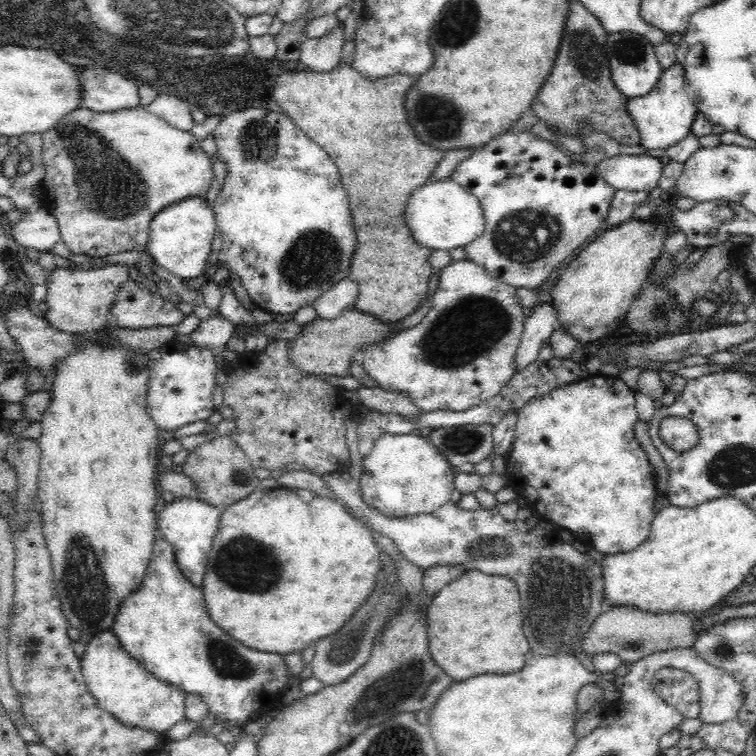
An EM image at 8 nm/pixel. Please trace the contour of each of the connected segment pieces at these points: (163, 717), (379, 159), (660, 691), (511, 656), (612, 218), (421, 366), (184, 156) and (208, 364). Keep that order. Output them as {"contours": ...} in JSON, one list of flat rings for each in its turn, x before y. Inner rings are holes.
{"contours":[[[104,630,92,636,80,662,90,694,99,707,111,712,120,724,163,734,185,718,186,693,150,674,122,648,114,631]],[[342,62,330,72,298,71,285,72,276,76,273,97,288,118,304,131,308,138,319,144,330,159,340,168,340,180,348,192,354,228,358,236,356,252,352,257,349,278,358,284,359,294,354,308,378,321,394,324,416,312,416,306,426,296,428,280,432,276,429,264,432,249,419,245,404,221,404,208,408,196,430,180,444,152,420,142,406,122,404,104,409,88,416,77,396,74,367,80]],[[661,668,652,679,655,693,683,717,698,718,700,687,690,673,677,668]],[[479,570,464,571,462,576,435,594,427,608,428,652,434,664,438,664,438,668,446,672,454,682,480,674,518,672,525,665,525,656,530,650,523,633,520,602,518,585,507,576,486,576]],[[627,190,615,191,612,196,612,206,608,212,608,218,604,220,600,230,608,230,630,218,635,218,634,210,642,204,648,202,648,191,632,192]],[[468,259,452,260,438,275,438,290,433,292,432,308,422,322,392,335,392,338,370,344,360,353,360,363,378,388,406,396,422,412,462,412,478,406,499,394,517,372,513,358,528,311,521,304,516,290,491,278,483,267]],[[142,105,116,112,76,108,41,135,45,176,40,186,46,195,45,205,60,227,61,240,72,255,107,257,123,252,146,251,152,218,168,204,176,204,192,196,205,197,214,180,213,162,200,147,201,140,191,131,184,132,160,120],[80,128,86,128,92,136,80,136]],[[190,344,180,352,166,348,160,358,149,359,147,414,160,430,178,430,196,421,206,421,216,410,213,392,218,386,214,380,218,367,214,356,214,350]]]}

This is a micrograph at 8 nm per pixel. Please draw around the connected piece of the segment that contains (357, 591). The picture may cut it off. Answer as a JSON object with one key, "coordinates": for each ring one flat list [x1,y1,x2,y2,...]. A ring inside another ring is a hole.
{"coordinates":[[280,486,268,490,255,490,250,496,222,508,216,537,213,539,207,558,207,567,201,586,208,614,214,624,224,629,232,638,254,648,260,652,278,653,301,652,308,644,316,643,321,638,336,632,352,614,354,610,368,598,370,590,374,588,378,572,381,572,381,551,376,547,371,533,362,527,361,523,348,513,342,501,334,498,316,496,310,489,290,489]]}

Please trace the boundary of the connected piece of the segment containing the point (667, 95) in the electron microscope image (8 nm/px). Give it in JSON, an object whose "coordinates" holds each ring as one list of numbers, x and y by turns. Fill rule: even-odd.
{"coordinates":[[676,62,663,69,656,86,646,96,629,98,626,102,626,111,636,121,636,129,640,133,640,146,646,150,656,150,667,149,690,133,699,110,692,104,691,97,686,91,683,66]]}

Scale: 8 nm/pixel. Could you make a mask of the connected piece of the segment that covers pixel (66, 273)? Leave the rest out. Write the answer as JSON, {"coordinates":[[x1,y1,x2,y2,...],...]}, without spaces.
{"coordinates":[[106,265,96,270,73,270,56,268,50,272,48,294,45,303,48,309,45,313,45,320,56,330,67,334,80,335,98,331,109,324,112,319,109,306,118,288,128,282,129,267,121,265]]}

